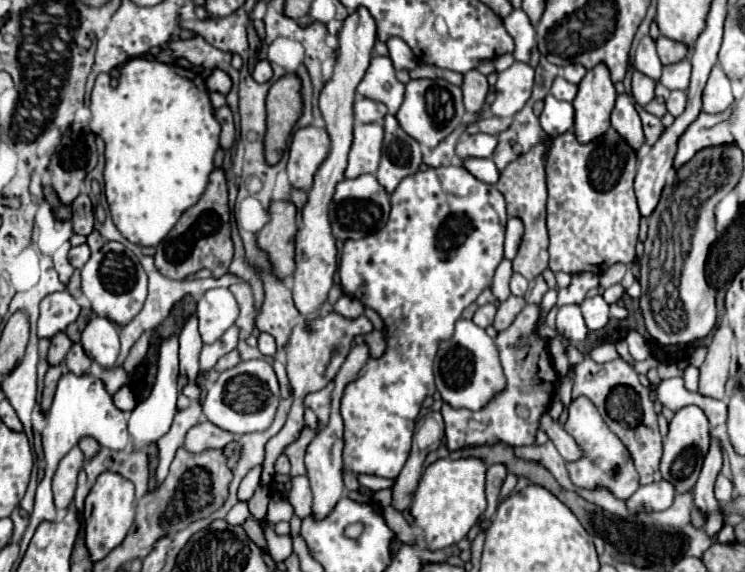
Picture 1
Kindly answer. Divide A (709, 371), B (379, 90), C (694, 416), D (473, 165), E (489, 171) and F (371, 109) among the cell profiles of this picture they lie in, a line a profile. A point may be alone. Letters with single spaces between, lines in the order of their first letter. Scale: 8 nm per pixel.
A
B
C
D E
F

